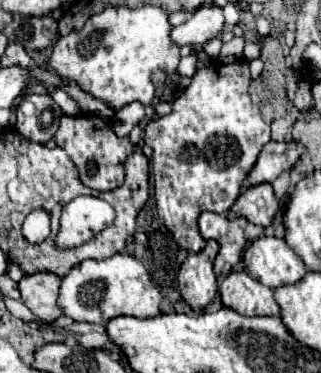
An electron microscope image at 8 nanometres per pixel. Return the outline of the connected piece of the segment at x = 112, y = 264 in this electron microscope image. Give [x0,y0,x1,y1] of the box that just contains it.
[58,254,162,324]

